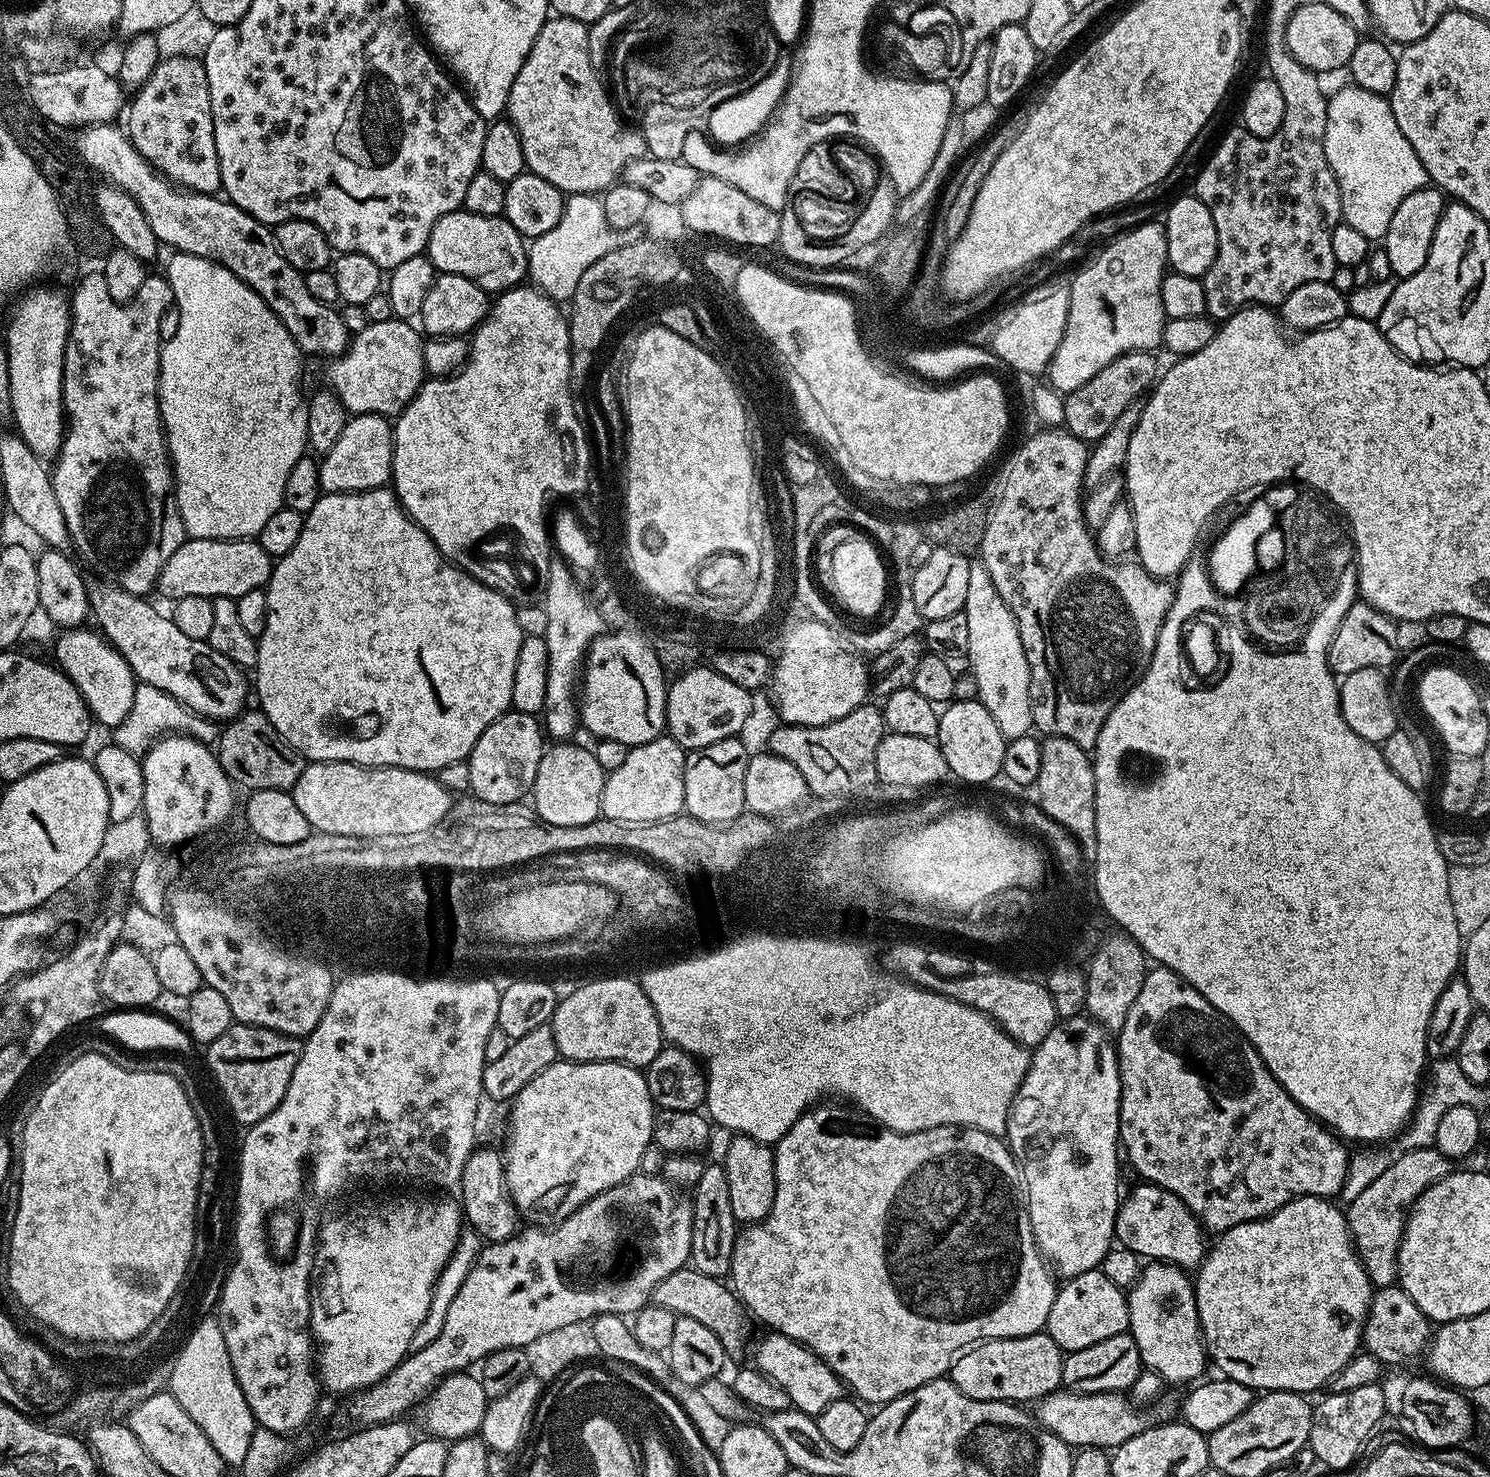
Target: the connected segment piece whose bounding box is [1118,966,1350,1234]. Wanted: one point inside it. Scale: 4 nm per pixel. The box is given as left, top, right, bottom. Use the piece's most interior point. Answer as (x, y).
(1200, 1114)

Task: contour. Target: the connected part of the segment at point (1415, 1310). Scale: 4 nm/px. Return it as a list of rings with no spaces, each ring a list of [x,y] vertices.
[[[1399,1286],[1377,1288],[1372,1297],[1368,1321],[1364,1323],[1362,1337],[1363,1351],[1376,1355],[1384,1366],[1404,1364],[1415,1356],[1423,1357],[1433,1337],[1434,1328],[1428,1316],[1422,1314],[1420,1307]]]

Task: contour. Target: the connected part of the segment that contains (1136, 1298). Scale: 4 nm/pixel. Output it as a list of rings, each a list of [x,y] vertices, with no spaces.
[[[1145,1263],[1126,1295],[1128,1332],[1138,1342],[1141,1365],[1159,1374],[1169,1385],[1188,1386],[1199,1381],[1209,1358],[1200,1334],[1196,1289],[1189,1273],[1177,1264]]]

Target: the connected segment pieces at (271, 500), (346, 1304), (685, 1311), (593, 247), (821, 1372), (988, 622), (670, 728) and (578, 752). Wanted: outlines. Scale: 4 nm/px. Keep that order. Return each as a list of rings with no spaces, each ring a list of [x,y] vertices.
[[[173,251],[172,257],[168,260],[168,272],[166,271],[166,279],[170,287],[172,287],[172,298],[174,301],[175,311],[180,311],[176,316],[176,329],[172,332],[172,337],[163,341],[160,350],[160,377],[158,378],[158,410],[162,418],[162,426],[164,427],[164,438],[168,442],[168,459],[172,462],[172,479],[174,481],[174,491],[176,494],[176,505],[180,511],[180,517],[184,523],[184,531],[193,540],[198,538],[210,538],[211,540],[247,540],[249,538],[259,537],[262,526],[266,526],[267,520],[275,514],[278,509],[284,507],[284,491],[286,490],[286,477],[290,474],[290,470],[294,470],[294,462],[298,462],[306,454],[308,448],[308,405],[306,396],[300,393],[300,359],[302,353],[300,347],[294,342],[294,338],[290,334],[290,330],[286,330],[286,326],[282,326],[282,322],[274,314],[274,310],[270,310],[270,306],[266,306],[266,302],[262,302],[262,298],[258,298],[258,294],[254,290],[250,290],[250,286],[246,286],[236,277],[233,272],[226,270],[226,266],[216,264],[213,260],[206,258],[198,258],[194,254],[186,254],[185,252]]]
[[[428,1194],[432,1196],[420,1196],[417,1200],[388,1200],[381,1208],[368,1208],[365,1212],[356,1212],[353,1216],[332,1216],[323,1221],[319,1232],[316,1233],[316,1257],[312,1263],[312,1278],[310,1281],[310,1318],[308,1327],[312,1330],[314,1341],[314,1363],[318,1369],[319,1379],[323,1387],[332,1392],[348,1392],[355,1394],[361,1388],[368,1388],[378,1383],[383,1376],[388,1376],[390,1370],[394,1370],[405,1356],[409,1355],[412,1347],[412,1339],[422,1326],[422,1318],[426,1318],[426,1310],[430,1310],[430,1298],[434,1294],[434,1286],[442,1274],[442,1270],[456,1249],[462,1235],[462,1208],[455,1199],[448,1194]]]
[[[694,1267],[679,1268],[670,1274],[670,1278],[662,1278],[662,1282],[658,1282],[652,1292],[651,1303],[668,1308],[677,1316],[695,1318],[702,1322],[702,1326],[707,1326],[713,1334],[718,1334],[718,1342],[722,1342],[729,1357],[738,1355],[748,1340],[750,1316],[736,1293],[723,1279],[702,1274]]]
[[[572,194],[565,199],[564,213],[558,224],[546,234],[535,237],[527,245],[527,279],[545,296],[557,302],[571,301],[582,274],[606,254],[610,254],[622,243],[621,233],[606,222],[604,201],[596,194]]]
[[[769,1331],[767,1335],[756,1344],[754,1364],[770,1379],[778,1382],[782,1390],[786,1390],[791,1407],[808,1416],[817,1417],[822,1414],[822,1410],[826,1410],[826,1406],[830,1406],[830,1402],[845,1399],[844,1381],[838,1374],[834,1374],[834,1370],[830,1370],[830,1366],[826,1366],[826,1362],[822,1362],[822,1358],[818,1358],[818,1354],[814,1354],[806,1345],[799,1344],[789,1336],[783,1336],[781,1332]]]
[[[972,562],[969,566],[969,574],[969,586],[963,608],[968,630],[970,630],[970,646],[966,664],[972,667],[969,669],[976,682],[976,695],[980,704],[986,706],[986,710],[990,710],[990,718],[994,718],[998,730],[1002,730],[1005,741],[1022,738],[1033,731],[1034,725],[1032,723],[1032,699],[1030,698],[1030,666],[1026,662],[1026,650],[1022,650],[1022,638],[1018,634],[1016,619],[998,594],[983,563]]]
[[[695,666],[681,672],[667,685],[664,719],[666,732],[685,750],[710,746],[731,736],[740,736],[744,723],[752,712],[753,693],[742,690],[742,686],[730,682],[730,678],[722,678],[722,674],[718,674],[715,667],[701,667]]]
[[[556,742],[545,751],[542,762],[538,762],[538,774],[530,793],[532,808],[542,819],[556,826],[582,826],[602,816],[600,803],[605,770],[598,766],[598,758],[591,747],[583,748],[576,743]]]

